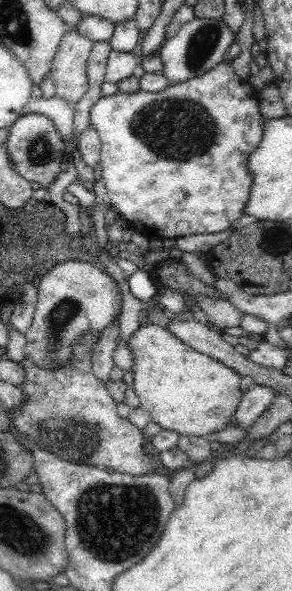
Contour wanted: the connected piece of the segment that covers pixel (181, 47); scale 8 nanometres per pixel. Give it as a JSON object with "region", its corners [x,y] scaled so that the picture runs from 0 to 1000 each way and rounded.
{"region":[[[675,29],[630,41],[613,54],[541,81],[538,95],[548,96],[558,115],[551,124],[586,144],[664,135],[719,122],[736,110],[757,108],[764,91],[791,74],[791,54],[771,47],[757,32],[709,32]]]}

